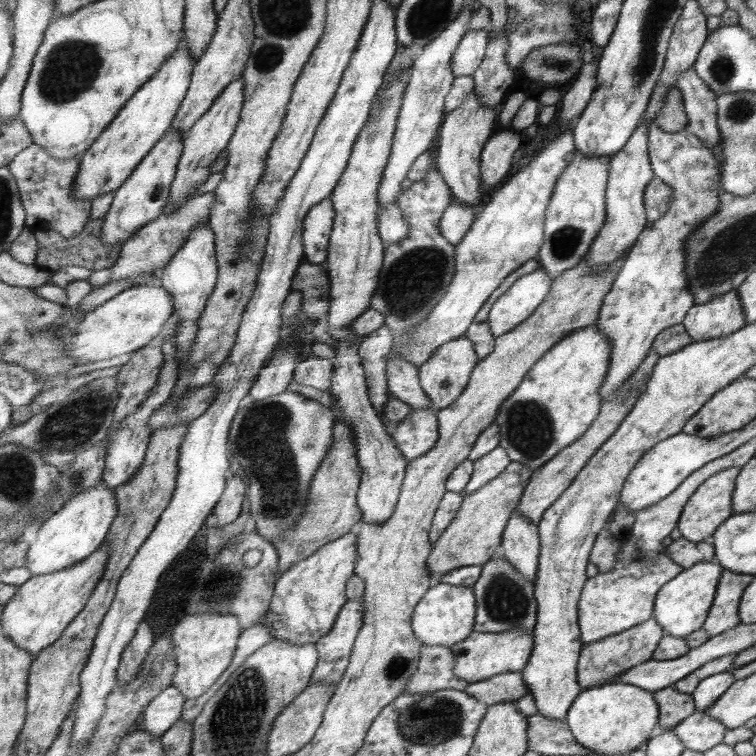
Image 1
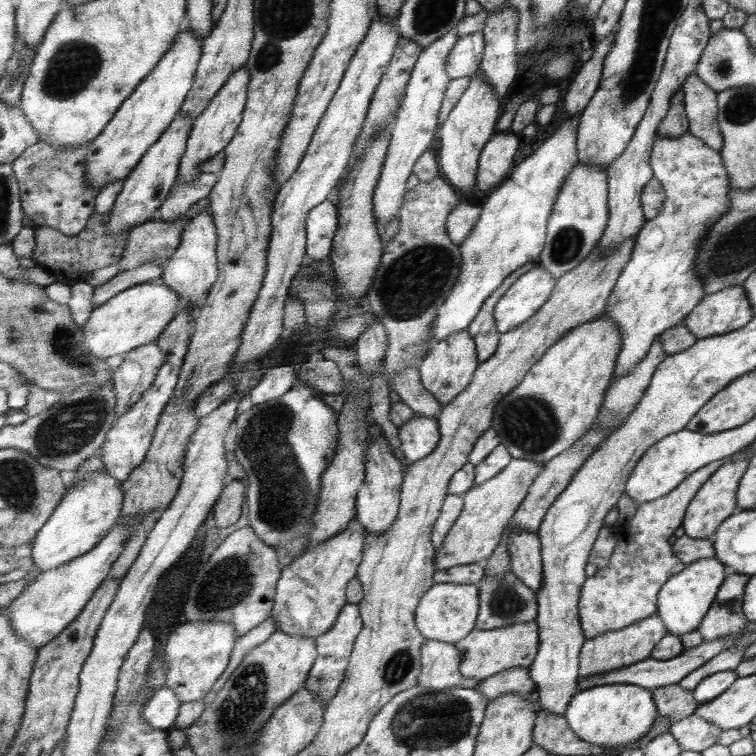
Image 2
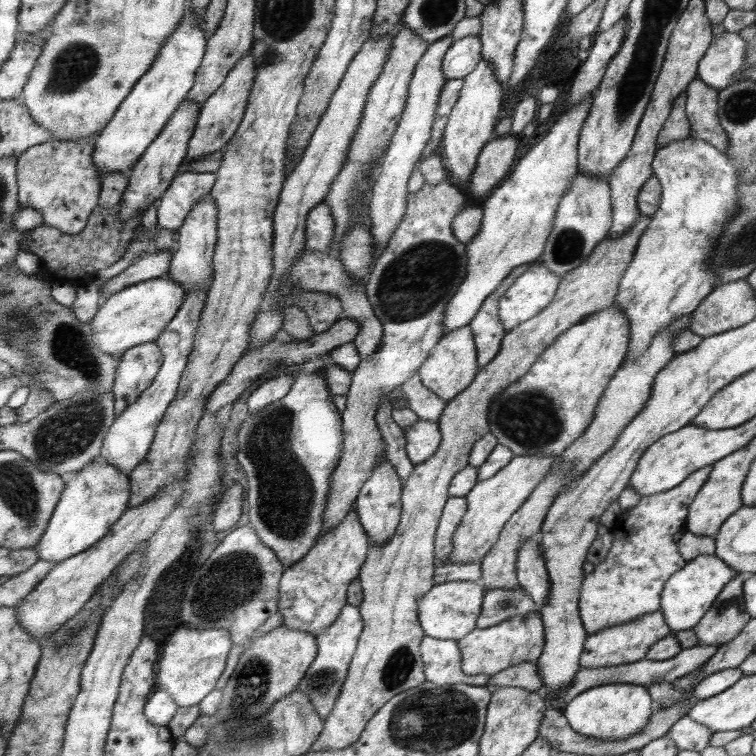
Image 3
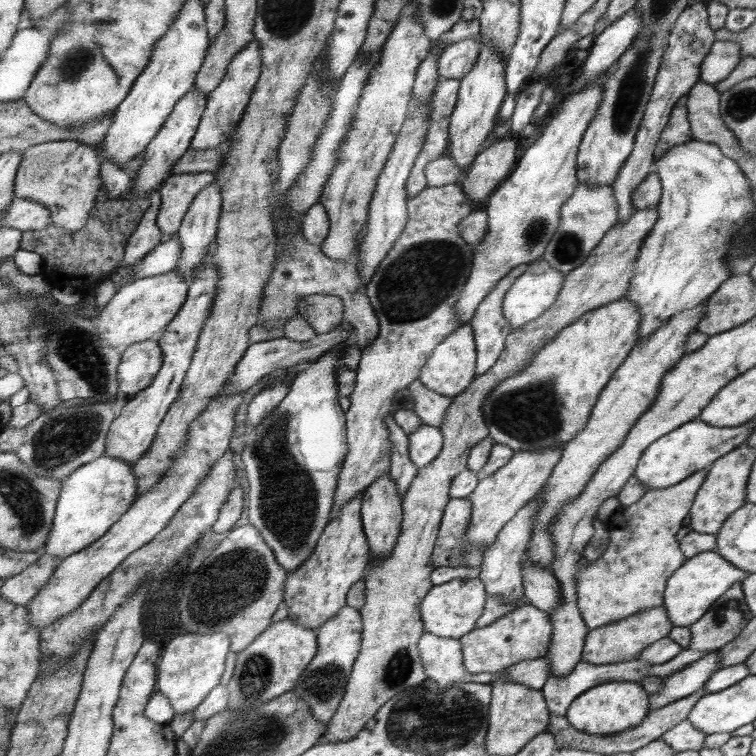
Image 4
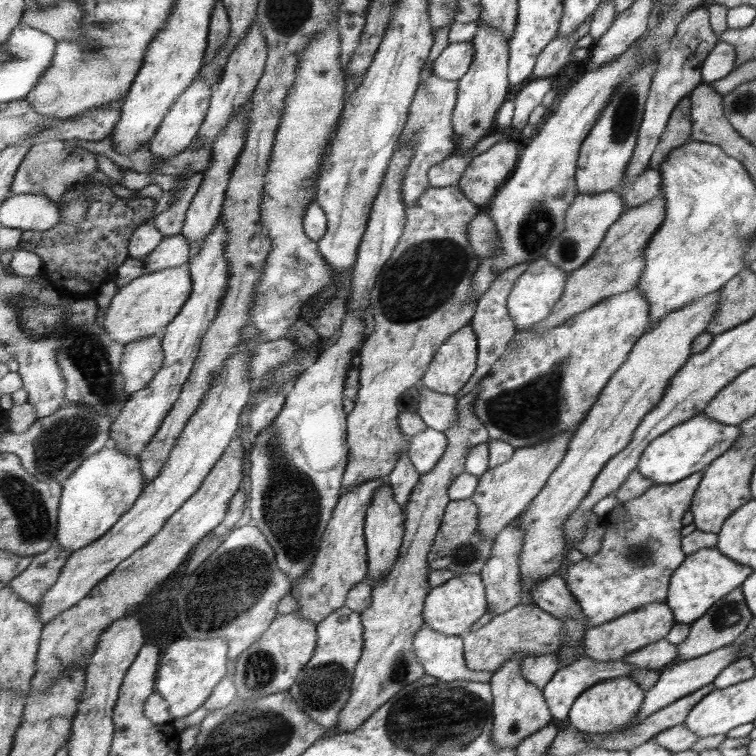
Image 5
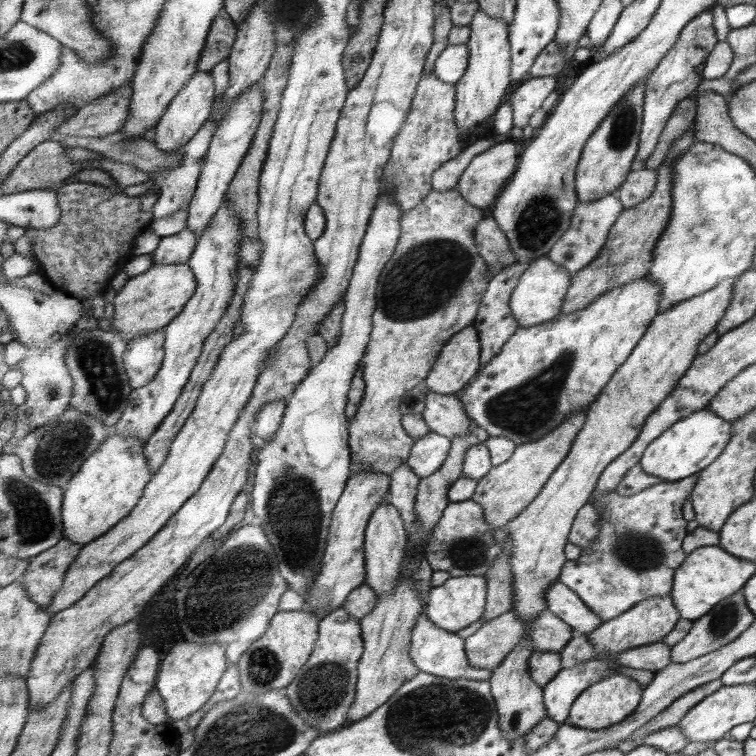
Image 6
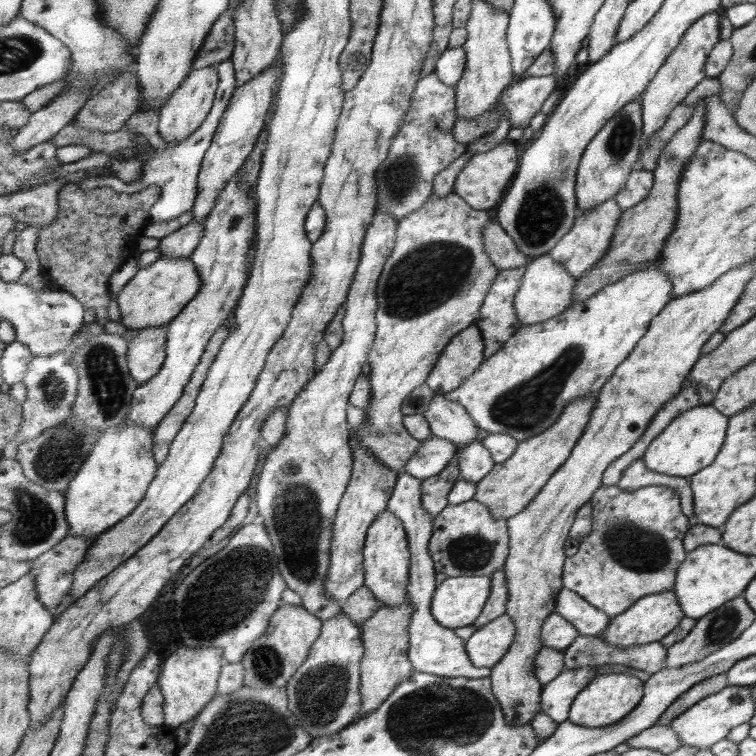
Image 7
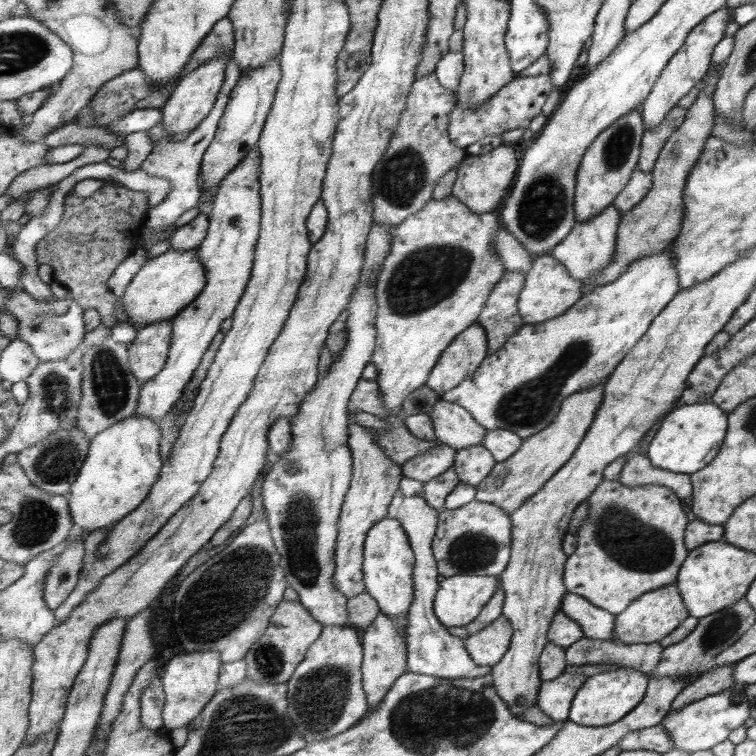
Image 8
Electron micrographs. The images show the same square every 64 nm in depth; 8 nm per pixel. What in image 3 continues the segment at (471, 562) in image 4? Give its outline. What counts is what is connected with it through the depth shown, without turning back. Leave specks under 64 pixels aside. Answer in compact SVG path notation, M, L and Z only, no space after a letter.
M451 496L447 501L436 538L435 554L438 564L450 562L450 556L455 546L457 528L460 527L468 509L467 497Z

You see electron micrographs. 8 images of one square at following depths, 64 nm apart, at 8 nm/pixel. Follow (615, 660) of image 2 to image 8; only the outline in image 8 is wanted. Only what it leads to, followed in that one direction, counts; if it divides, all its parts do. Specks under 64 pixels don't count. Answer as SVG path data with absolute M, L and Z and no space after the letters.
M673 582L671 585L642 594L621 614L616 615L614 638L616 642L624 644L657 643L676 629L687 616L688 609L685 607L678 587Z

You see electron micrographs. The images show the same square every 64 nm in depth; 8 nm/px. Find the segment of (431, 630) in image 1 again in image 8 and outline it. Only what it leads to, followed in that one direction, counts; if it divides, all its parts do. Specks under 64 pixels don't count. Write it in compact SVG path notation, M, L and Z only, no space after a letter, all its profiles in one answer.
M460 574L440 582L434 600L437 618L446 626L467 626L480 616L484 606L501 588L499 577Z

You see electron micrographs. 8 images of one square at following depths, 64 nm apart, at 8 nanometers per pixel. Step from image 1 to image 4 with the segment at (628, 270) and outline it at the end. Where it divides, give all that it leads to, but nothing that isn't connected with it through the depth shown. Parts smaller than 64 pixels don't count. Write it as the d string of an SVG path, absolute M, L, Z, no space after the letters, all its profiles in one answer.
M691 139L684 142L683 145L675 145L667 152L661 155L661 158L655 159L652 171L658 174L660 177L661 197L656 209L659 210L659 218L652 226L650 233L645 237L644 244L641 247L639 258L637 258L636 272L632 276L628 292L624 294L624 298L628 298L631 302L636 302L640 308L642 321L640 322L640 340L649 338L649 335L655 332L676 313L683 312L695 308L701 301L705 301L712 292L723 282L726 278L731 276L728 266L726 266L726 256L732 247L730 240L733 233L740 229L754 213L753 195L751 195L751 188L748 188L746 177L741 172L741 169L737 166L737 163L732 158L727 158L713 143L701 142L695 139Z

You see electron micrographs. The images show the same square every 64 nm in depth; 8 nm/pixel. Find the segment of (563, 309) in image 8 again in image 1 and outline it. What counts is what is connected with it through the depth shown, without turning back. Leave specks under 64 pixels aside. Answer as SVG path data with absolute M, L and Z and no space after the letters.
M543 268L517 280L507 293L497 299L489 313L493 334L496 337L506 335L527 321L548 297L553 281L552 275Z

